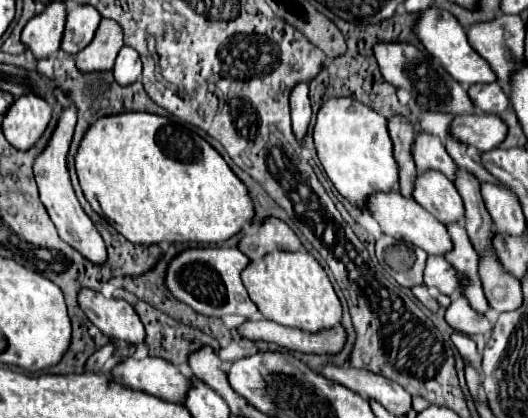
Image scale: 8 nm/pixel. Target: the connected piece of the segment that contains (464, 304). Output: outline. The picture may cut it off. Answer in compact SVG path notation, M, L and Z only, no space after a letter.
M456 297L452 305L446 309L446 323L454 331L460 331L466 335L476 335L492 329L490 319L476 315L468 305L468 301L464 301L464 297Z

